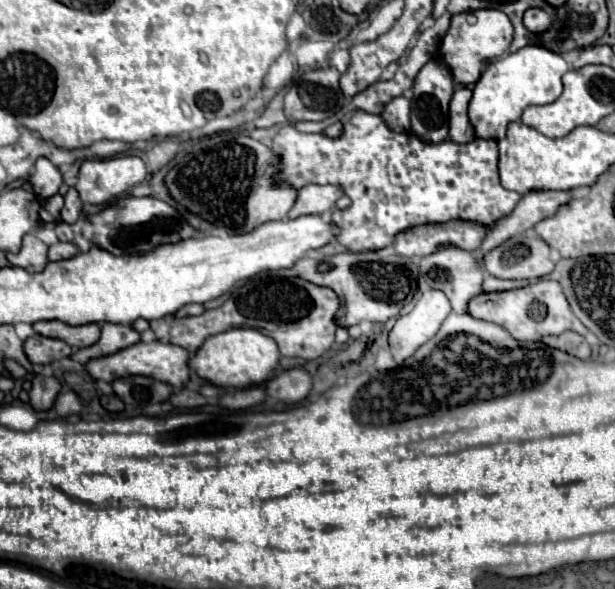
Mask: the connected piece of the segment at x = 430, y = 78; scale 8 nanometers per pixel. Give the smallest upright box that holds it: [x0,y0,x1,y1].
[412,60,454,142]

